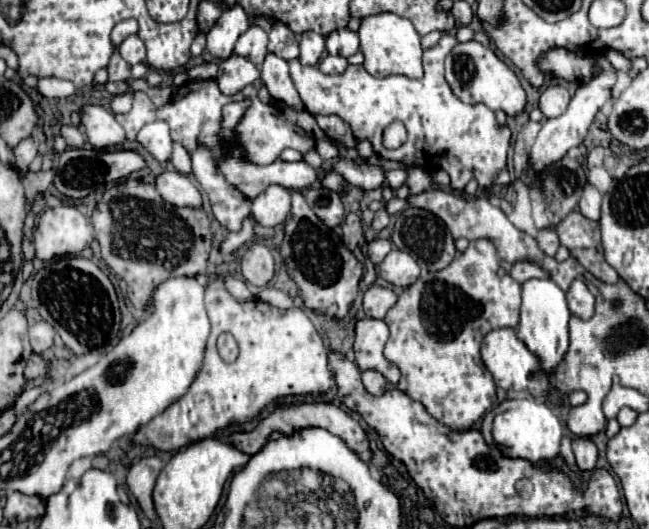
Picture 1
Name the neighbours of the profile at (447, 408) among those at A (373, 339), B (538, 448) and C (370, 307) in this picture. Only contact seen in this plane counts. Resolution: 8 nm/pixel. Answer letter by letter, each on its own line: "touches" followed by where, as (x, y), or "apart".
A: touches (386, 356)
B: touches (488, 411)
C: touches (392, 306)

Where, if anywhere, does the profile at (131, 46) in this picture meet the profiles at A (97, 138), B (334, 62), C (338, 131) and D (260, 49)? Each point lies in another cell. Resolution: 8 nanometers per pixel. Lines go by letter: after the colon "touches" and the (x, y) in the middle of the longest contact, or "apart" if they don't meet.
A: apart
B: apart
C: apart
D: apart

